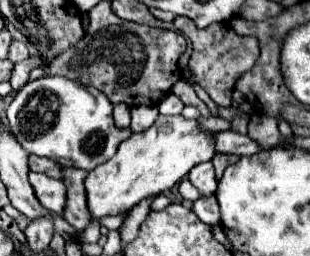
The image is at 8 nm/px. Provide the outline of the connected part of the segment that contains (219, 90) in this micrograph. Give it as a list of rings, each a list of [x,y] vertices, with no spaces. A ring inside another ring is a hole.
[[[177,16],[173,20],[173,24],[193,44],[193,54],[189,60],[191,82],[199,84],[219,106],[231,108],[231,94],[233,94],[237,78],[243,76],[259,58],[257,40],[251,36],[237,36],[231,30],[231,26],[227,26],[227,24],[211,24],[203,30],[199,30],[199,28],[195,28],[195,24],[189,18],[183,18],[183,16]]]

